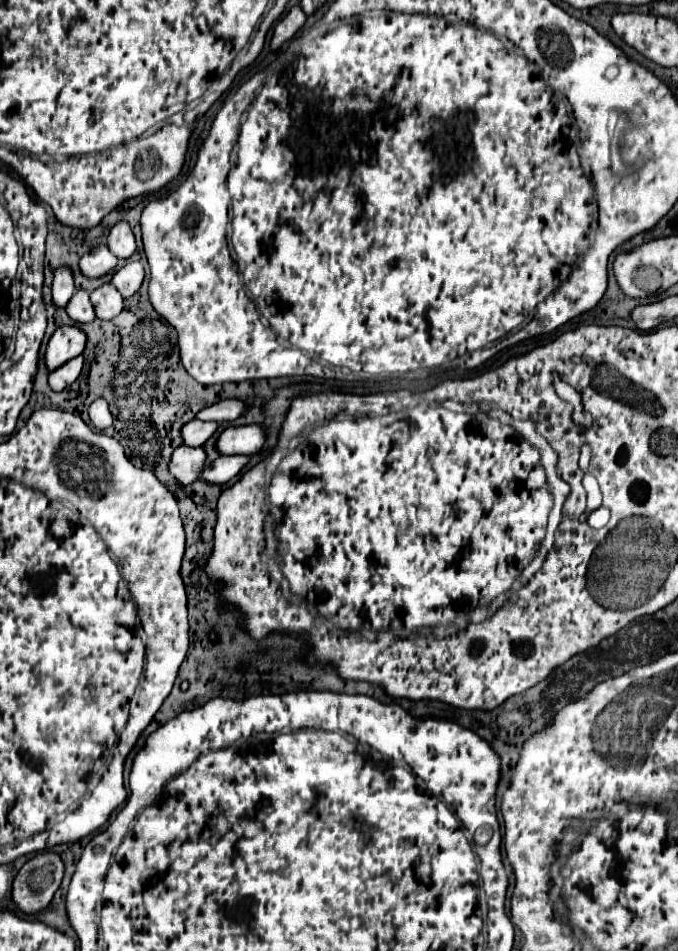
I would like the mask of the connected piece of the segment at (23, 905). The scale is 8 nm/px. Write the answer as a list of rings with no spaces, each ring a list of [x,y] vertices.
[[[42,851],[18,871],[12,899],[24,913],[44,909],[58,891],[64,877],[64,863],[58,853]]]

